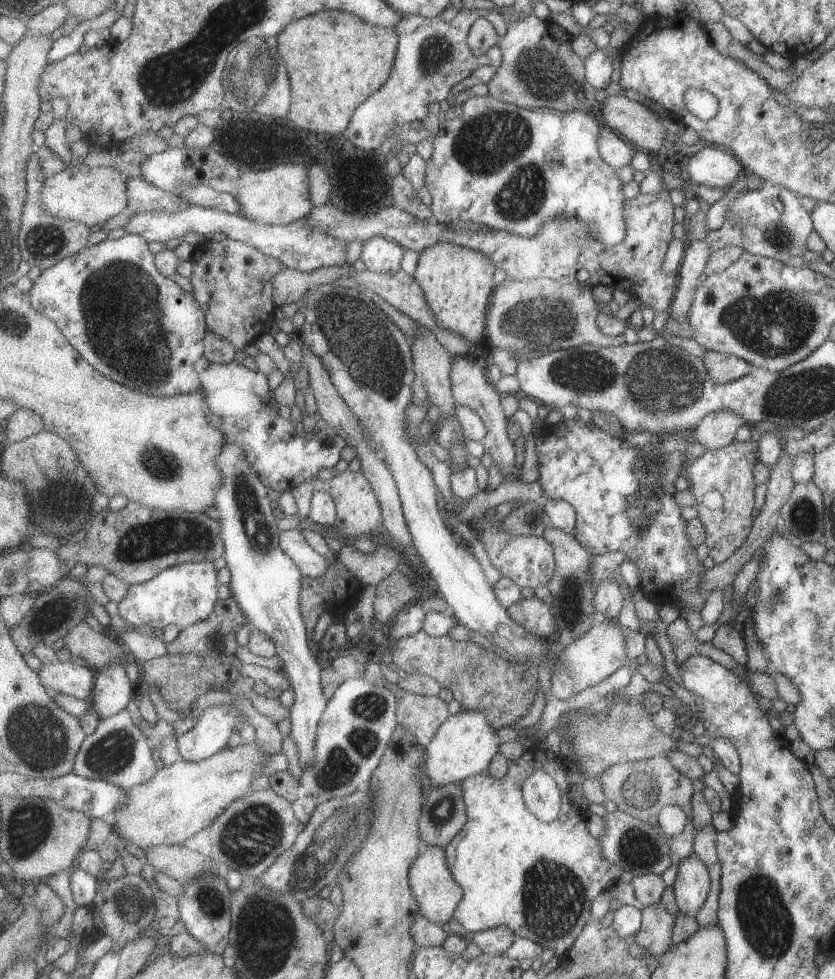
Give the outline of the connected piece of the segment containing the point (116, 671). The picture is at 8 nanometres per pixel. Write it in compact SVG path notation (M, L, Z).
M127 663L113 664L103 668L97 674L97 687L94 701L97 705L97 716L102 721L110 716L119 714L127 708L127 704L136 695L136 688L127 676Z

